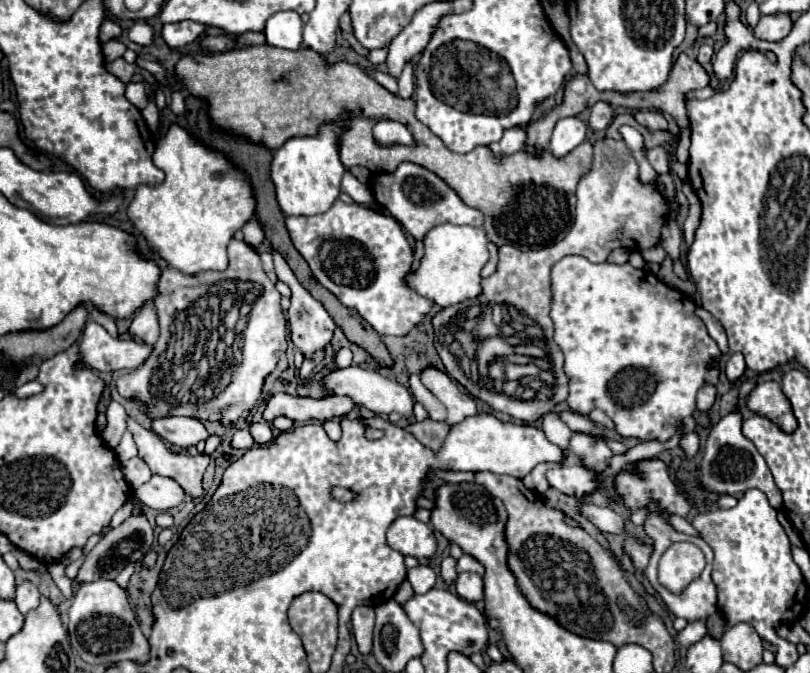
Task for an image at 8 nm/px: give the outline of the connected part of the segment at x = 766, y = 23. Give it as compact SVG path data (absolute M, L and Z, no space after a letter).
M764 14L752 32L762 40L782 40L790 30L792 20L788 18L788 14Z

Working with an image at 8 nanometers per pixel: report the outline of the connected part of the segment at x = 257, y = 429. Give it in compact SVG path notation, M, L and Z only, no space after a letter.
M264 422L264 424L250 424L250 434L252 434L252 438L260 444L260 446L266 446L268 442L272 442L274 440L274 436L272 436L272 428Z

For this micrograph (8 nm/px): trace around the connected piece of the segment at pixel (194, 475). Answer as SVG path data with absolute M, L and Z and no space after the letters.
M128 418L128 430L134 434L134 442L138 446L140 458L150 466L152 474L168 476L176 480L188 498L198 498L204 494L204 472L208 468L206 454L182 454L172 452L152 430L142 428L138 422Z

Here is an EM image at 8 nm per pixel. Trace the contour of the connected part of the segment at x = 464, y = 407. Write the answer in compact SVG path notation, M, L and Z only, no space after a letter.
M428 366L418 376L424 382L424 386L446 406L446 410L448 410L446 422L450 426L476 414L474 398L470 394L462 392L458 388L458 384L446 372L438 370L436 366Z

